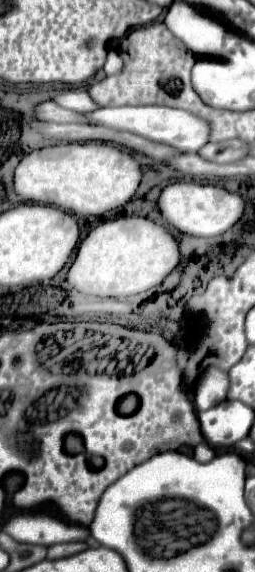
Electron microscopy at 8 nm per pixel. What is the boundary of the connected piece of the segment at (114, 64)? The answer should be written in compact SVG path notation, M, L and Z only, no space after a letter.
M111 51L111 53L107 55L107 61L105 61L105 67L103 67L103 71L105 71L107 75L113 75L113 73L117 73L121 67L123 67L123 61L121 61L119 53Z

